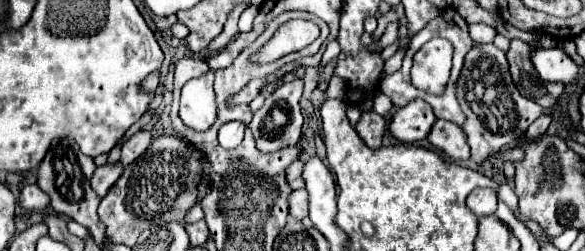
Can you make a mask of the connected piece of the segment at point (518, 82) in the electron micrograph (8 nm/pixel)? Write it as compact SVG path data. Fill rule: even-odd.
M513 39L510 43L506 58L511 67L511 77L515 87L525 95L527 99L537 101L541 107L553 107L557 97L563 91L561 83L545 83L539 79L533 63L531 63L531 53L529 45L520 39Z

